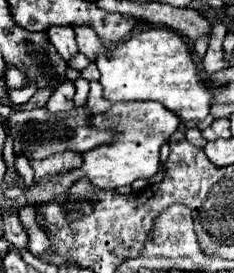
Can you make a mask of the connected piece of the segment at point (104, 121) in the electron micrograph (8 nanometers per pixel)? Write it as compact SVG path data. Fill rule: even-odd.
M145 101L145 103L117 103L109 111L99 113L93 117L93 125L97 127L115 127L119 131L117 139L109 145L101 145L97 149L91 149L83 153L83 165L81 169L47 177L39 185L33 185L25 195L27 201L33 205L49 203L55 195L67 193L67 189L81 177L89 177L95 187L101 189L117 189L121 185L131 185L137 179L149 179L159 171L159 149L167 143L173 131L177 131L181 119L175 113L169 113L161 103L157 101Z

